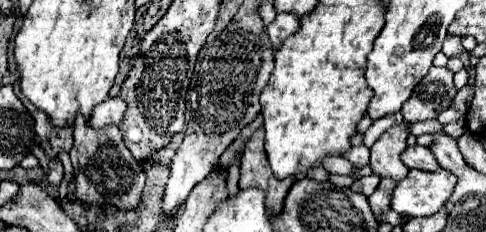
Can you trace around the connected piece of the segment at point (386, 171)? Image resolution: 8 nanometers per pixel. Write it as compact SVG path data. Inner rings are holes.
M402 122L398 126L388 128L378 142L370 148L370 168L376 176L392 178L392 180L402 180L408 174L408 168L400 160L400 154L406 148L406 138L410 136L408 124Z

